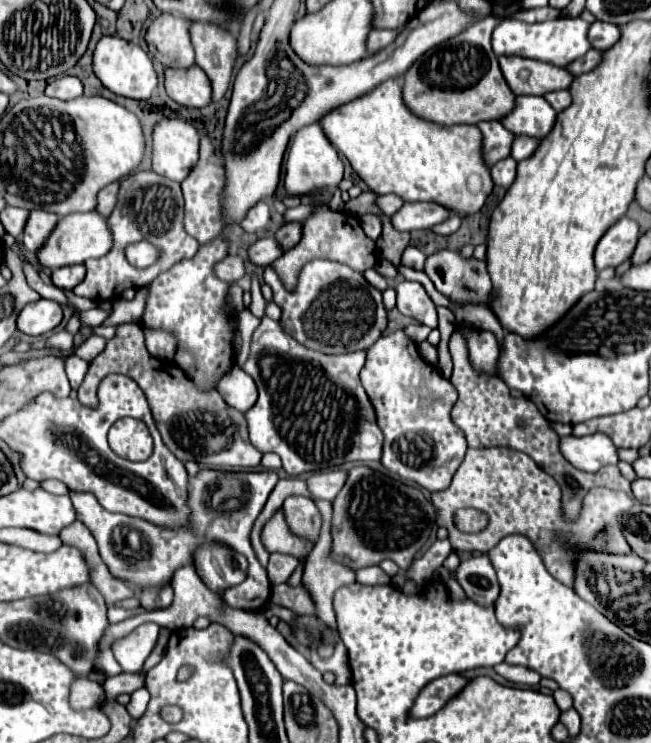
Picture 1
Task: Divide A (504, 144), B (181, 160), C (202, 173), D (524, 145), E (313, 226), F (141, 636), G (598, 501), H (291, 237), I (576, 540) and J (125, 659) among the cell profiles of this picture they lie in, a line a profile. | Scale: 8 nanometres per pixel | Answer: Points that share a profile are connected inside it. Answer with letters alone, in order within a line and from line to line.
A
B
C
D
E
F J
G I
H

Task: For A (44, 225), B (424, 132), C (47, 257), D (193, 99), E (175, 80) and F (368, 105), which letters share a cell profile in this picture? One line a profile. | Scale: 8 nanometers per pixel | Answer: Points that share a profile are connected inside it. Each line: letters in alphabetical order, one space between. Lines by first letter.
A
B F
C
D E

